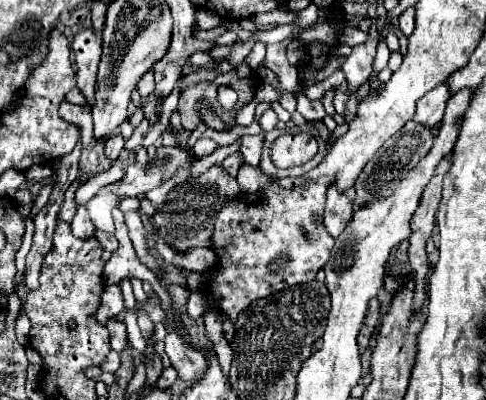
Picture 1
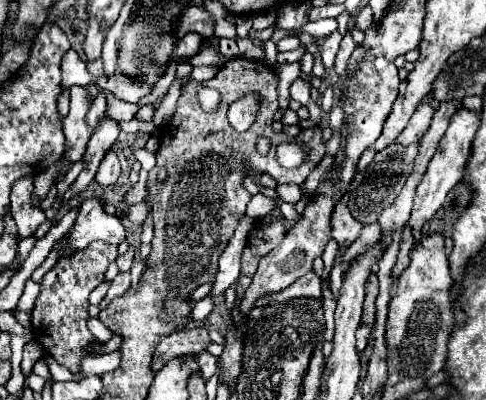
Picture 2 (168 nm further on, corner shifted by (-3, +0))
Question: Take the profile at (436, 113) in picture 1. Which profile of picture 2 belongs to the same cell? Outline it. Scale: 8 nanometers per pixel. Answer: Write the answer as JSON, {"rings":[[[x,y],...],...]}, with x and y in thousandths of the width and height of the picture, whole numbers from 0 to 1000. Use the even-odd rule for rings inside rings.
{"rings":[[[868,258],[868,263],[852,278],[844,308],[840,308],[835,323],[823,333],[823,343],[815,348],[815,358],[827,358],[827,363],[860,358],[860,353],[872,343],[872,333],[881,328],[889,293],[893,293],[893,268],[881,263],[881,258]]]}

